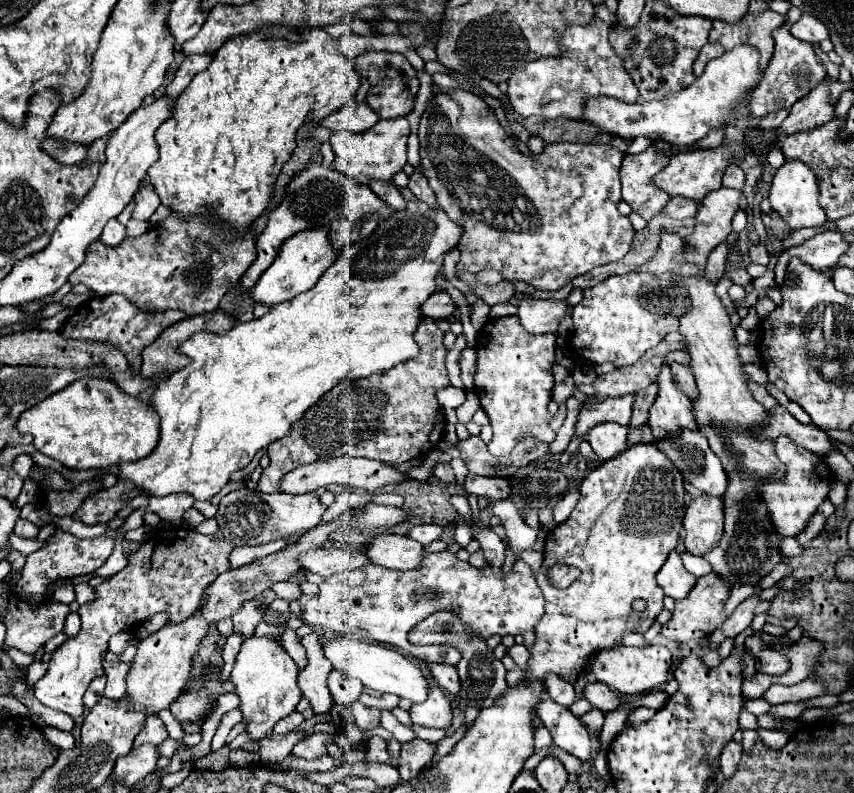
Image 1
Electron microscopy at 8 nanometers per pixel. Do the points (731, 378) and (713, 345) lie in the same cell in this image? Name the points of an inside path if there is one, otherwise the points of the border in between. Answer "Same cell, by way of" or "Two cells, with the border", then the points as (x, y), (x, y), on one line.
Same cell, by way of (723, 362)

